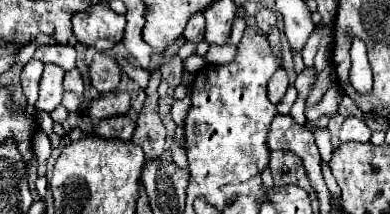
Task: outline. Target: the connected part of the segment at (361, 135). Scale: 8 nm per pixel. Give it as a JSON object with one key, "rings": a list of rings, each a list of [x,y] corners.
{"rings":[[[347,117],[343,127],[341,127],[341,141],[347,143],[347,141],[357,141],[357,143],[369,143],[371,139],[371,129],[365,125],[365,121],[357,119],[357,117]]]}

